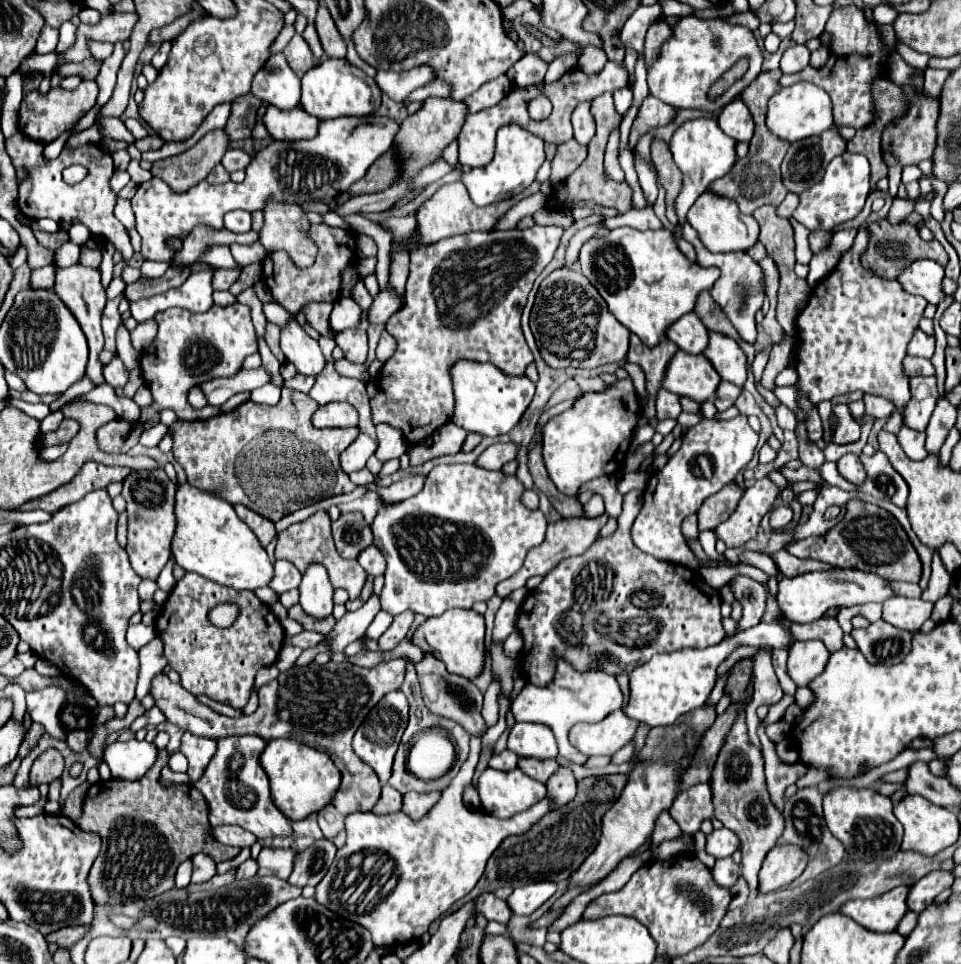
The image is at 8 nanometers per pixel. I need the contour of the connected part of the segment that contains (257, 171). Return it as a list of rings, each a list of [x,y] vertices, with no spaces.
[[[369,116],[365,124],[351,124],[351,118],[333,118],[333,120],[321,120],[319,124],[319,134],[313,140],[303,140],[303,142],[273,142],[269,144],[265,150],[261,150],[257,154],[257,158],[249,164],[247,168],[247,176],[241,184],[235,182],[227,182],[227,184],[219,184],[219,186],[211,186],[205,180],[201,184],[197,184],[195,188],[191,188],[189,192],[183,194],[173,194],[169,190],[169,186],[159,180],[159,178],[151,178],[149,182],[141,184],[137,188],[137,194],[133,196],[131,204],[133,204],[133,212],[135,212],[135,220],[137,220],[137,232],[141,234],[143,242],[141,242],[141,256],[143,260],[151,260],[151,262],[165,262],[169,266],[181,266],[179,262],[175,262],[175,248],[169,244],[171,240],[185,240],[189,236],[189,232],[195,226],[209,226],[215,230],[223,230],[223,216],[231,210],[263,210],[265,200],[269,196],[273,196],[279,202],[305,202],[305,200],[327,200],[331,202],[337,194],[343,194],[351,188],[351,184],[355,184],[357,180],[361,180],[367,172],[367,168],[383,154],[391,148],[395,134],[399,132],[399,126],[389,120],[389,118],[381,118],[381,116]]]

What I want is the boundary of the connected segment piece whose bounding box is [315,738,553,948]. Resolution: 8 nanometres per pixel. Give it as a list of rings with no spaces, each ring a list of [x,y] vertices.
[[[471,738],[471,754],[461,766],[459,774],[451,780],[449,788],[441,792],[439,802],[417,822],[407,820],[403,812],[375,816],[373,812],[353,812],[345,818],[347,842],[337,850],[335,862],[331,864],[325,878],[315,888],[315,900],[329,906],[329,891],[337,874],[337,862],[349,858],[363,848],[385,852],[395,862],[397,884],[369,914],[359,914],[359,924],[369,928],[375,946],[399,946],[411,940],[419,940],[427,932],[429,924],[451,908],[453,902],[473,890],[483,876],[485,864],[495,848],[513,834],[527,832],[545,812],[549,812],[553,800],[545,796],[529,810],[519,812],[511,818],[495,818],[481,810],[471,810],[463,804],[463,792],[471,784],[475,766],[481,754],[481,738]]]

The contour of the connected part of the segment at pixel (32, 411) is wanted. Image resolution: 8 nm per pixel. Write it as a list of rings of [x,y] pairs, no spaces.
[[[13,396],[7,398],[7,406],[15,406],[15,408],[23,410],[25,414],[29,414],[29,416],[33,416],[37,420],[43,420],[51,412],[47,404],[29,404],[29,402],[25,402],[21,398],[13,398]]]

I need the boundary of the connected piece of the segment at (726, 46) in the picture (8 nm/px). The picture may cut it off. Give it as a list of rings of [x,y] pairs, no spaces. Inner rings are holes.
[[[685,16],[673,28],[673,36],[663,44],[657,62],[651,66],[647,74],[647,84],[651,96],[671,104],[675,108],[699,108],[699,110],[719,110],[729,104],[735,96],[739,96],[749,82],[761,72],[763,54],[757,46],[753,32],[745,26],[733,26],[723,20],[699,20],[695,16]],[[749,56],[749,68],[727,92],[719,98],[711,100],[709,90],[711,86],[731,70],[741,58]]]

